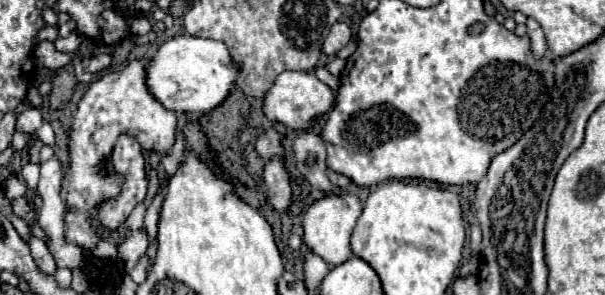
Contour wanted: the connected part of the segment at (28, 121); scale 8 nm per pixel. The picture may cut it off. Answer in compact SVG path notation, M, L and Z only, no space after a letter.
M27 108L27 110L23 110L21 114L19 114L19 118L17 118L17 132L21 132L21 134L25 134L25 136L31 136L31 134L35 134L35 130L39 128L43 124L43 116L41 116L41 112L37 110L37 108Z

